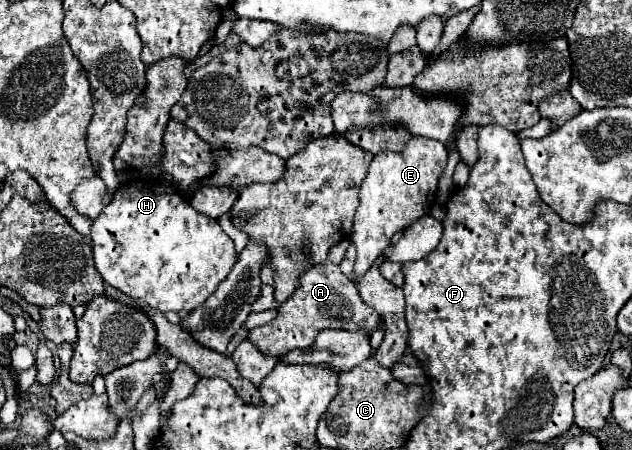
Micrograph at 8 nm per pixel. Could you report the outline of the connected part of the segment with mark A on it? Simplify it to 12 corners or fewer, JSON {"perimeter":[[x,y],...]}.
{"perimeter":[[348,238],[248,338],[264,354],[310,348],[322,328],[380,318],[340,270]]}

